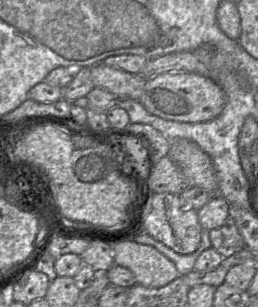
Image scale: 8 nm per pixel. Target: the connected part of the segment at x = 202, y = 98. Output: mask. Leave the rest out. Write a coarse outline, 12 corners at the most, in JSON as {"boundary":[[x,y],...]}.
{"boundary":[[190,72],[146,80],[139,101],[160,118],[197,123],[226,104],[221,87]]}

